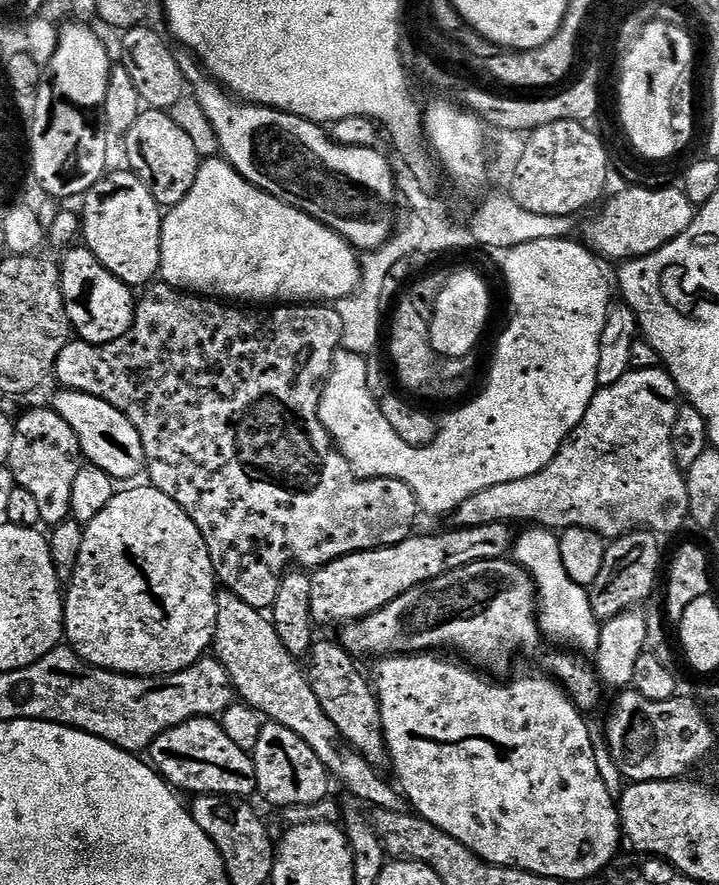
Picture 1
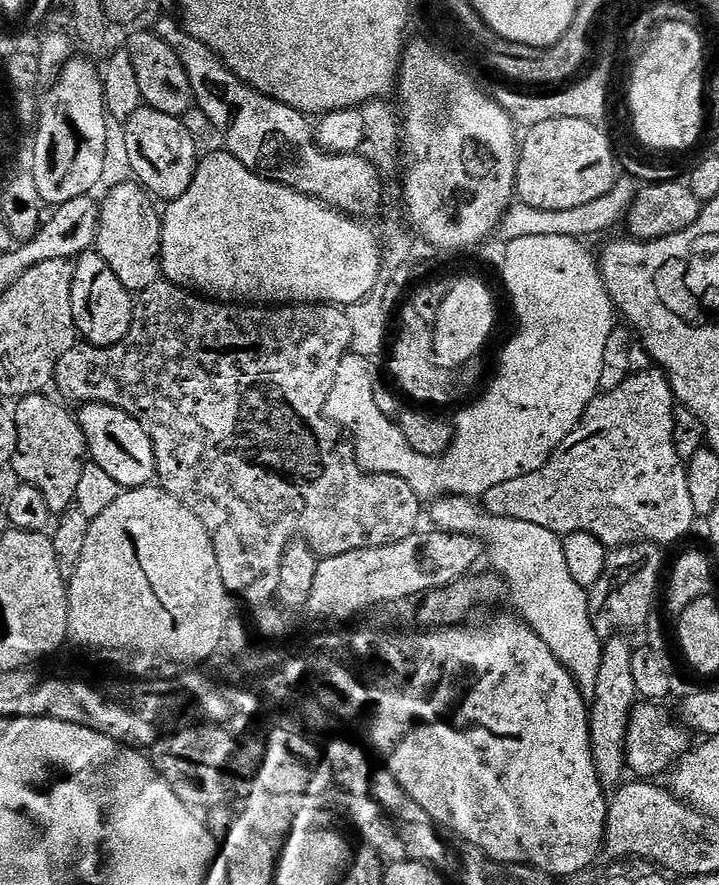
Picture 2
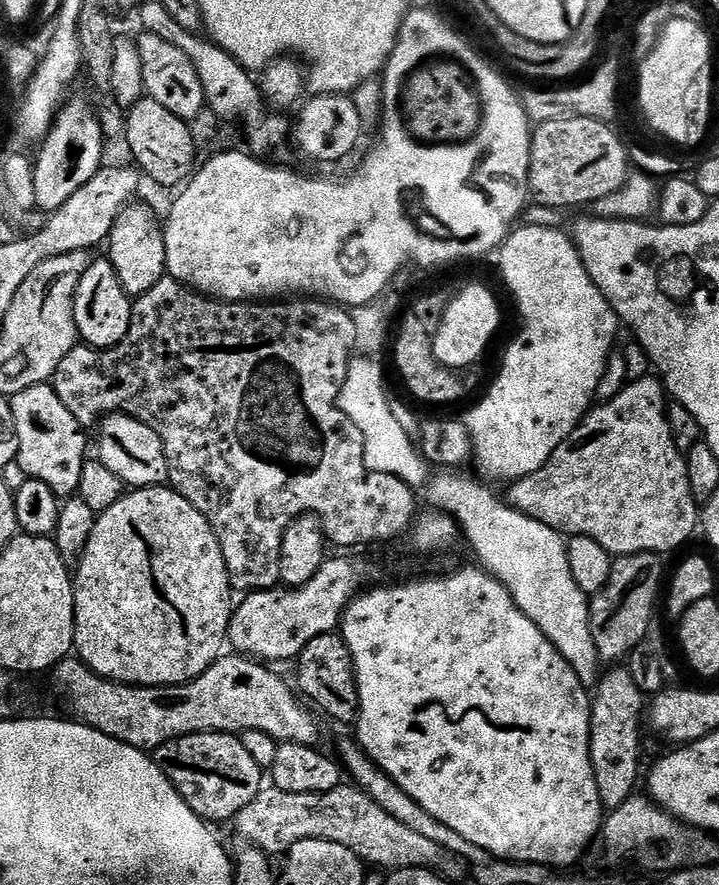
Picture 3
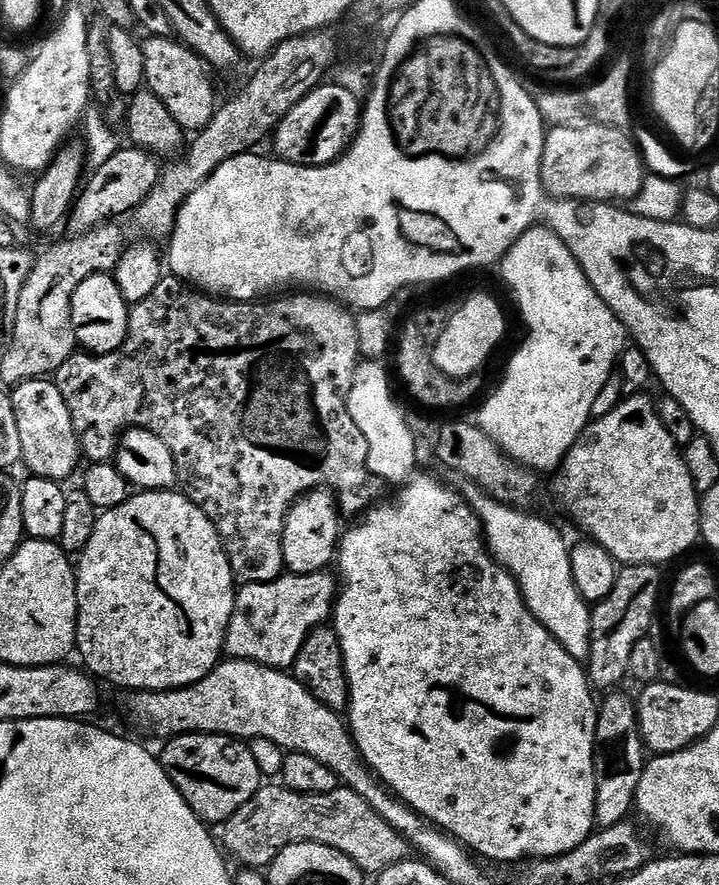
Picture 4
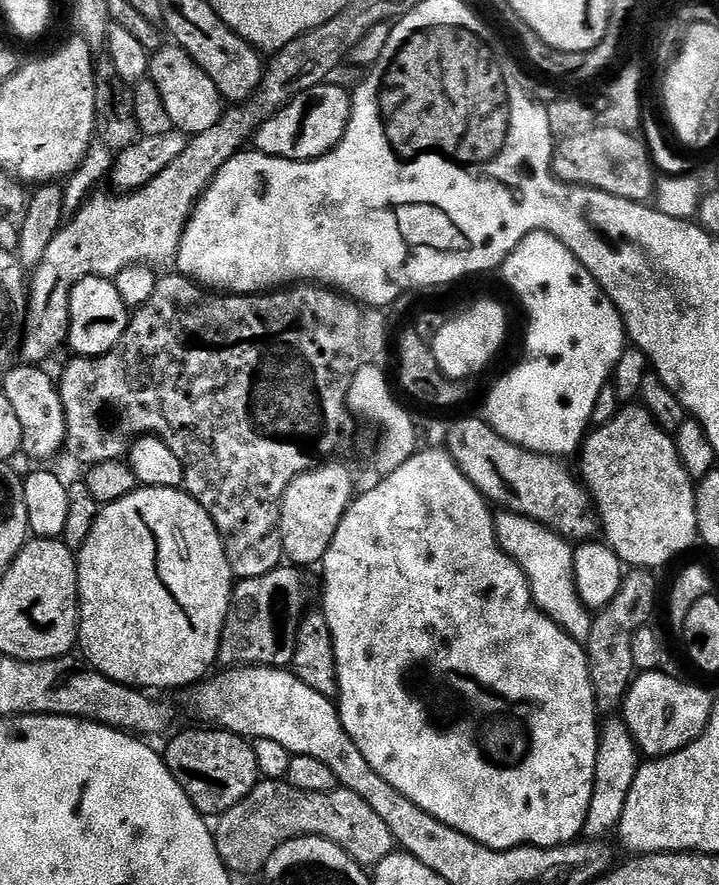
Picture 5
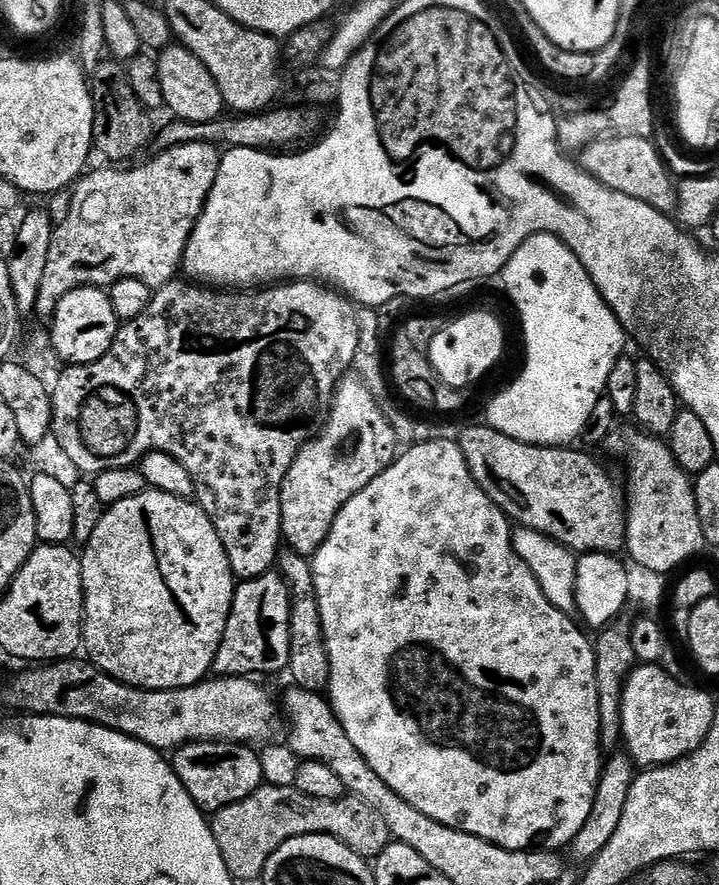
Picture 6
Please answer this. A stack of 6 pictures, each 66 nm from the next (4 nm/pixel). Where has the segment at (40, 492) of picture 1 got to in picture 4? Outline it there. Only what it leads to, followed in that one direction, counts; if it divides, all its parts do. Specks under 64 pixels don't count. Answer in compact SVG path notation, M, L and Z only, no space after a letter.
M55 379L23 380L11 389L12 405L22 438L22 464L31 475L67 481L67 476L79 469L82 442L76 436L70 410L62 398L62 390Z

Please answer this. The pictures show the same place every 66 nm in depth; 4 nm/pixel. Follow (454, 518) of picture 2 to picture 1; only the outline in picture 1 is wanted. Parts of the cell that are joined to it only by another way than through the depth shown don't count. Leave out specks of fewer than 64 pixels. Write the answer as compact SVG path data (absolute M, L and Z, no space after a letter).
M539 526L524 531L515 539L512 556L517 564L528 570L536 584L541 631L583 655L593 655L600 641L601 623L593 612L591 593L585 585L570 578L563 565L559 537L553 531Z

